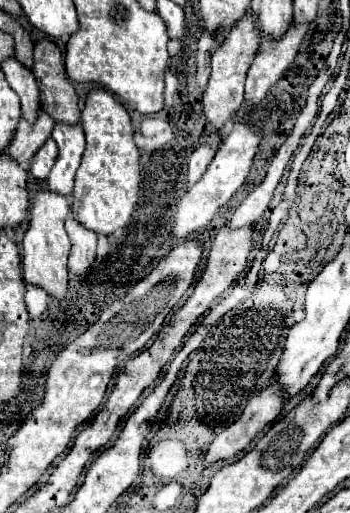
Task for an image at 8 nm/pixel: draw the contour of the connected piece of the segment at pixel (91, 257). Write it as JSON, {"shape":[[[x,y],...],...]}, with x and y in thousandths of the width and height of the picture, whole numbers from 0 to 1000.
{"shape":[[[200,415],[189,431],[189,450],[206,470],[206,493],[194,509],[200,536],[240,540],[274,509],[274,458],[251,446],[234,446],[234,439],[223,439]]]}

